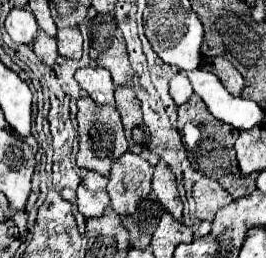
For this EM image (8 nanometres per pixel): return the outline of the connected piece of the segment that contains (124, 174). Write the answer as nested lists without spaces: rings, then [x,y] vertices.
[[[125,152],[113,162],[107,192],[111,198],[111,208],[121,216],[129,216],[137,210],[137,204],[151,192],[153,168],[147,160],[133,152]]]

